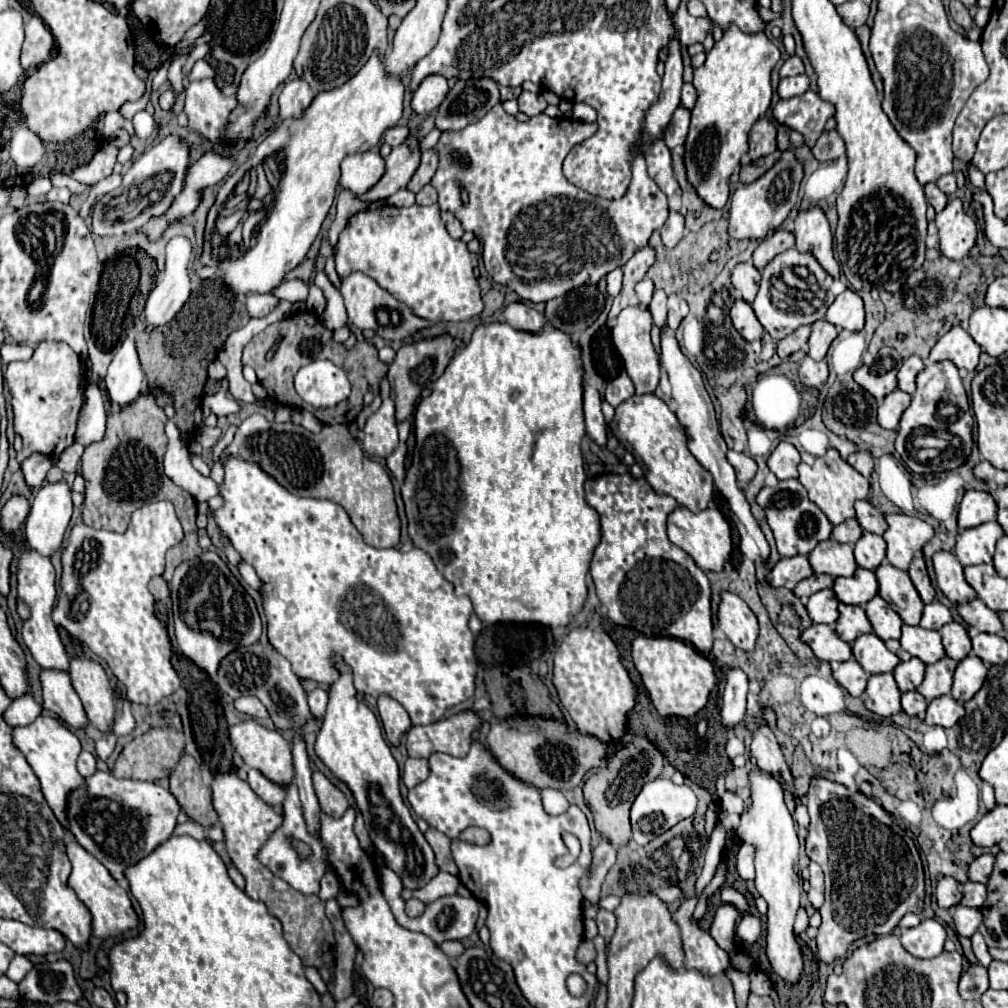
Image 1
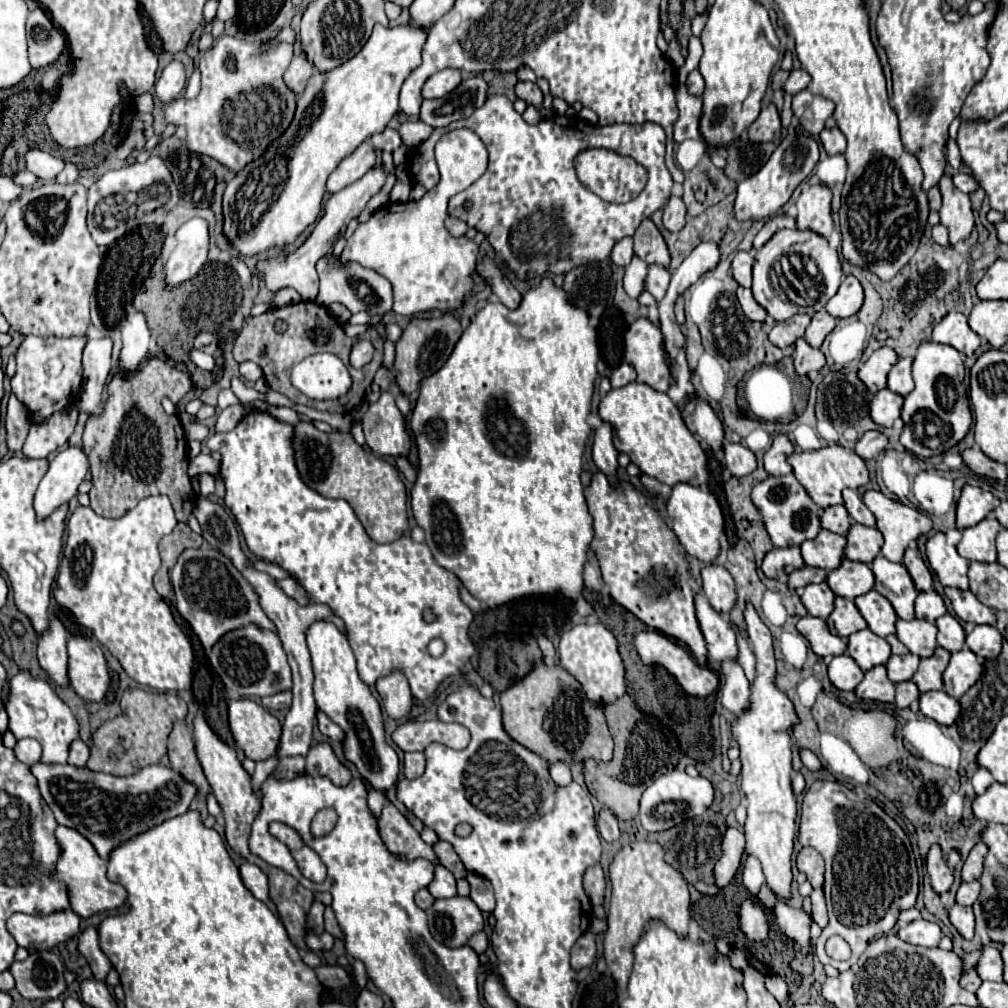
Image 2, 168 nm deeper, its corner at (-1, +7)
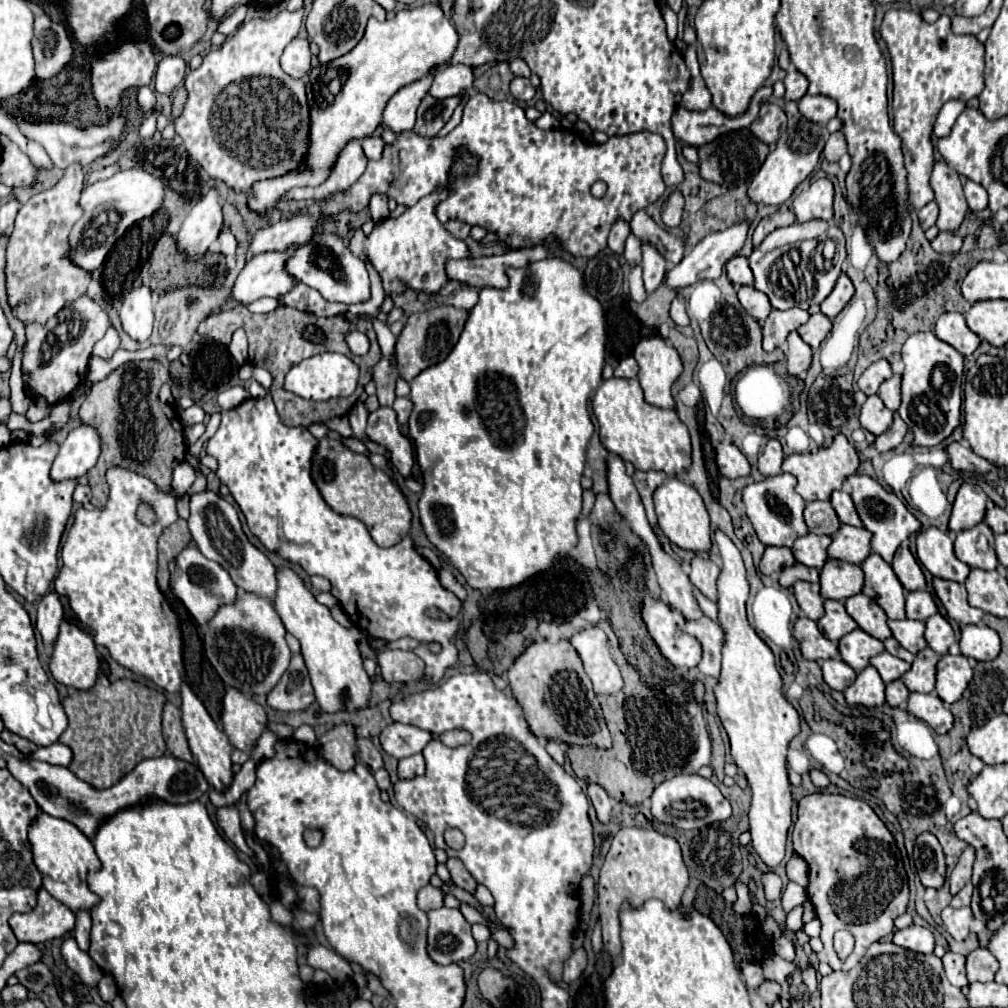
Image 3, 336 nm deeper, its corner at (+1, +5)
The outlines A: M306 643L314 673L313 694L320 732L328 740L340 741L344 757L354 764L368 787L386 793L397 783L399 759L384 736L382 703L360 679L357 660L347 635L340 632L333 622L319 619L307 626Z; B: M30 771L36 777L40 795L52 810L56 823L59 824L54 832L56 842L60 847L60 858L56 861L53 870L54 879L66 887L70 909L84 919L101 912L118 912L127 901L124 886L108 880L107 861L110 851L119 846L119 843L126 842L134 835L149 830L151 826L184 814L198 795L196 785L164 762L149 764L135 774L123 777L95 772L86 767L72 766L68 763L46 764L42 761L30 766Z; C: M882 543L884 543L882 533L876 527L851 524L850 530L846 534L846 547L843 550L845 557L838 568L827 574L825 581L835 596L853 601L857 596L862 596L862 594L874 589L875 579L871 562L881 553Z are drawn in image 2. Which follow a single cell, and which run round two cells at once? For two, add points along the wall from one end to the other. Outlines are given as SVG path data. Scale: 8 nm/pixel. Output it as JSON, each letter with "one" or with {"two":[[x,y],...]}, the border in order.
{"A":{"two":[[318,711],[320,710],[325,713],[344,732],[344,737],[341,741]]},"B":{"two":[[59,825],[67,825],[76,829],[106,861]]},"C":{"two":[[844,557],[857,561],[870,565]]}}

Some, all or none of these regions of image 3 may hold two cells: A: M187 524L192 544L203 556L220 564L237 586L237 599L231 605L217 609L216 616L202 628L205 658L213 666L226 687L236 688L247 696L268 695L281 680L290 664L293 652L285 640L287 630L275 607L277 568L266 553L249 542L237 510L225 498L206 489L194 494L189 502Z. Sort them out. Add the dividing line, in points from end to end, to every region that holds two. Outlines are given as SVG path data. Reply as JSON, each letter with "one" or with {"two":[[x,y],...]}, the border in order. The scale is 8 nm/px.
{"A":{"two":[[238,590],[241,589],[265,597],[272,604]]}}

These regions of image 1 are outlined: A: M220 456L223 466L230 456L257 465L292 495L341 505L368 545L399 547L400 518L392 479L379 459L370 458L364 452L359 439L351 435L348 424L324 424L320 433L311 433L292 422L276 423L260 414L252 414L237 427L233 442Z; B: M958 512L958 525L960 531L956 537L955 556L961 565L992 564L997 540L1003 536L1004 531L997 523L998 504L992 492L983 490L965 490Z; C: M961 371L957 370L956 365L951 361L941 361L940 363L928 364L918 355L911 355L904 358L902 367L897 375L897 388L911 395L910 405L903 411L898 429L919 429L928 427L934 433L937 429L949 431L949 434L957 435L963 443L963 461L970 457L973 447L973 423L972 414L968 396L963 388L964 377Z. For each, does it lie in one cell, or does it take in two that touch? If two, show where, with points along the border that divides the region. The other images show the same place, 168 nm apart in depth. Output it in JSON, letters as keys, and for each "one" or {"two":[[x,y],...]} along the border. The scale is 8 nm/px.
{"A":"one","B":{"two":[[995,520],[987,520],[960,530]]},"C":{"two":[[927,363],[916,376],[916,388],[912,396]]}}

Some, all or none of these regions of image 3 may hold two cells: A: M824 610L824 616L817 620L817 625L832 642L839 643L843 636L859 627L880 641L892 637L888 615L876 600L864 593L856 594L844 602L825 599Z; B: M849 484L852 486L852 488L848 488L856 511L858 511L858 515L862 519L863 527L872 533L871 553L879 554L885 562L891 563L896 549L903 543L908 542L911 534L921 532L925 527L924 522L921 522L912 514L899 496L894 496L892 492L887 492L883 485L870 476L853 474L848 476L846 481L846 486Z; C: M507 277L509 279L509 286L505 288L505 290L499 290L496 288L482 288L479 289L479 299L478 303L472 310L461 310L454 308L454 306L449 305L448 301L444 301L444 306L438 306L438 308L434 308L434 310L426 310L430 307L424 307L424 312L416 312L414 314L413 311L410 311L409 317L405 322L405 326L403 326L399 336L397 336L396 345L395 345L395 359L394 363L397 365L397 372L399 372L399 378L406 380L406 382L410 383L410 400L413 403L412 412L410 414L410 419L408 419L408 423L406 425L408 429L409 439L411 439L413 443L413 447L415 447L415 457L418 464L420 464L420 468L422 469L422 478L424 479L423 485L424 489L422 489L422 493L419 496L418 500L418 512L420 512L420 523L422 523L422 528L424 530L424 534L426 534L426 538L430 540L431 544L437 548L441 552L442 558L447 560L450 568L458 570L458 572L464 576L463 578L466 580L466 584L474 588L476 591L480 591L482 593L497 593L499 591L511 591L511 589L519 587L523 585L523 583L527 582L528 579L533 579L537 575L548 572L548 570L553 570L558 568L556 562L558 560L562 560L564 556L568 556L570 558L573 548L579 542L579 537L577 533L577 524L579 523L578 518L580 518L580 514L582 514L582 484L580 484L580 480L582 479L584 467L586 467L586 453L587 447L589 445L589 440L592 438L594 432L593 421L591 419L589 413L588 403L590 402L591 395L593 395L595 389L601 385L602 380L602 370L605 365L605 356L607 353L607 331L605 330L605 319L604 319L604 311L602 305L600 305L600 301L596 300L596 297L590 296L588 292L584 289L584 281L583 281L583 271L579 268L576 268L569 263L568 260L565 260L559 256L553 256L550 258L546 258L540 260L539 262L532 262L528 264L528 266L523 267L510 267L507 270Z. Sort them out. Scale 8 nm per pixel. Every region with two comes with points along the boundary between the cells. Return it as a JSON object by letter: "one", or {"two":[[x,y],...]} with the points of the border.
{"A":{"two":[[844,602],[845,610],[859,626]]},"B":"one","C":{"two":[[469,311],[459,337],[444,359],[429,365],[409,382]]}}

